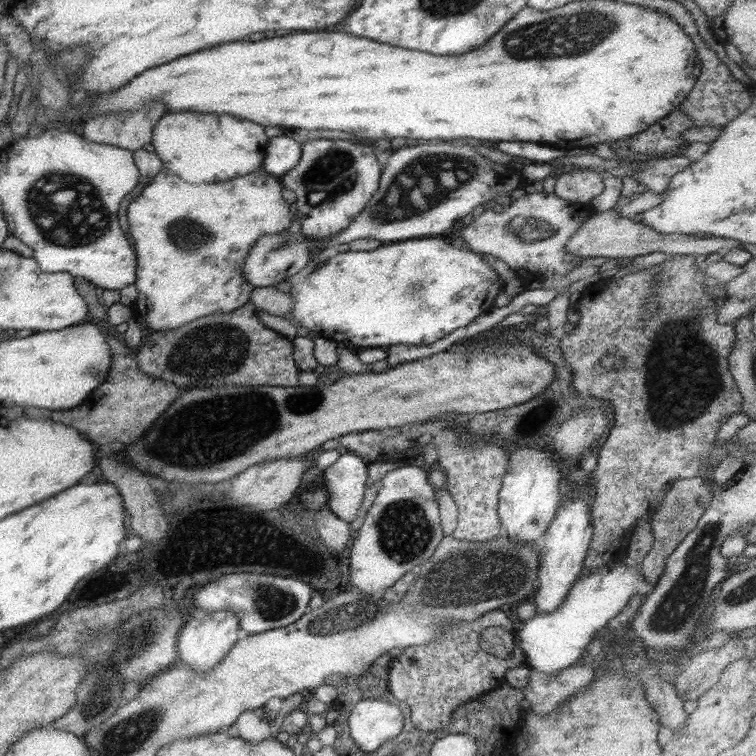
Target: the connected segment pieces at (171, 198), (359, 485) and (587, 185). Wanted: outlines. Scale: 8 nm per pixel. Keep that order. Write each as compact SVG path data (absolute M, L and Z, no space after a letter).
M163 169L154 182L144 188L142 198L128 206L128 222L136 240L137 254L135 286L138 297L131 307L133 318L144 326L148 335L154 331L178 329L204 315L235 311L244 306L250 302L252 289L256 288L248 284L242 272L246 254L260 234L281 233L289 228L293 219L294 214L282 198L282 184L264 170L228 182L188 184Z
M346 452L332 466L323 470L323 482L328 489L329 510L346 522L354 522L364 500L368 462Z
M584 169L564 173L557 177L554 194L557 198L566 200L570 204L588 204L604 191L604 172Z

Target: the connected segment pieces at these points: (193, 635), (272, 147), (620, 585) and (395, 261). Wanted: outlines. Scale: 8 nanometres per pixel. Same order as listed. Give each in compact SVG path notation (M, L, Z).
M192 610L187 614L176 646L177 663L186 663L192 672L204 673L219 663L230 652L236 641L243 637L239 620L232 612L208 612Z
M278 136L278 138L270 138L268 142L268 152L264 159L264 170L270 174L286 174L288 170L292 170L301 159L302 150L300 144L294 142L288 136Z
M622 556L593 575L581 576L559 608L543 616L537 614L531 620L522 622L517 629L520 650L526 656L524 666L531 671L556 674L568 666L576 665L582 654L587 652L586 646L595 638L596 632L624 609L631 596L648 594L654 587L644 579L640 565L626 566Z
M424 238L424 240L404 240L398 244L388 244L388 246L380 246L380 248L371 251L352 251L344 248L342 252L328 259L324 264L316 269L312 268L310 274L302 283L293 284L289 295L293 299L294 307L292 307L292 318L294 322L301 327L304 332L318 331L322 336L335 342L345 343L347 346L358 346L365 349L378 348L382 346L396 346L398 344L414 344L414 345L430 345L444 336L454 332L456 329L468 326L474 319L489 312L495 306L495 298L502 290L502 278L494 268L491 268L479 254L466 250L458 250L454 246L459 246L453 240L438 240L438 238Z

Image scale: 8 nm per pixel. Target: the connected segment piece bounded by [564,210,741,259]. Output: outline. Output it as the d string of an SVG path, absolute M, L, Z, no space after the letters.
M616 210L604 211L596 213L580 227L568 239L564 250L570 252L574 257L608 257L621 259L635 258L636 256L644 256L653 252L663 252L667 255L698 255L712 254L712 252L724 252L738 248L741 242L738 240L724 240L724 238L700 238L690 236L688 234L660 234L656 230L652 230L650 226L642 224L637 220L630 220L620 216Z

